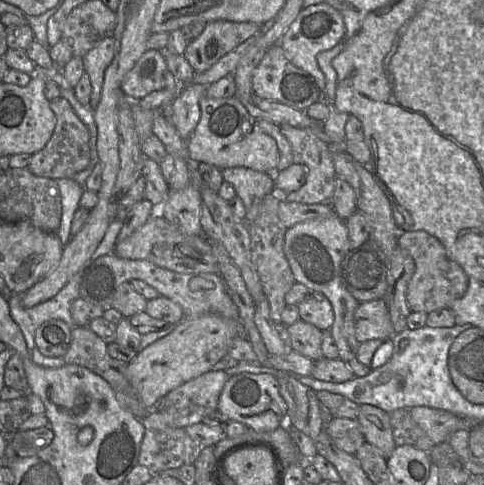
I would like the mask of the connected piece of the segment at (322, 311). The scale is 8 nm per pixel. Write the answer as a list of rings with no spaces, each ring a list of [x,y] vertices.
[[[311,291],[297,306],[302,320],[322,331],[330,330],[334,322],[334,310],[323,293]]]

